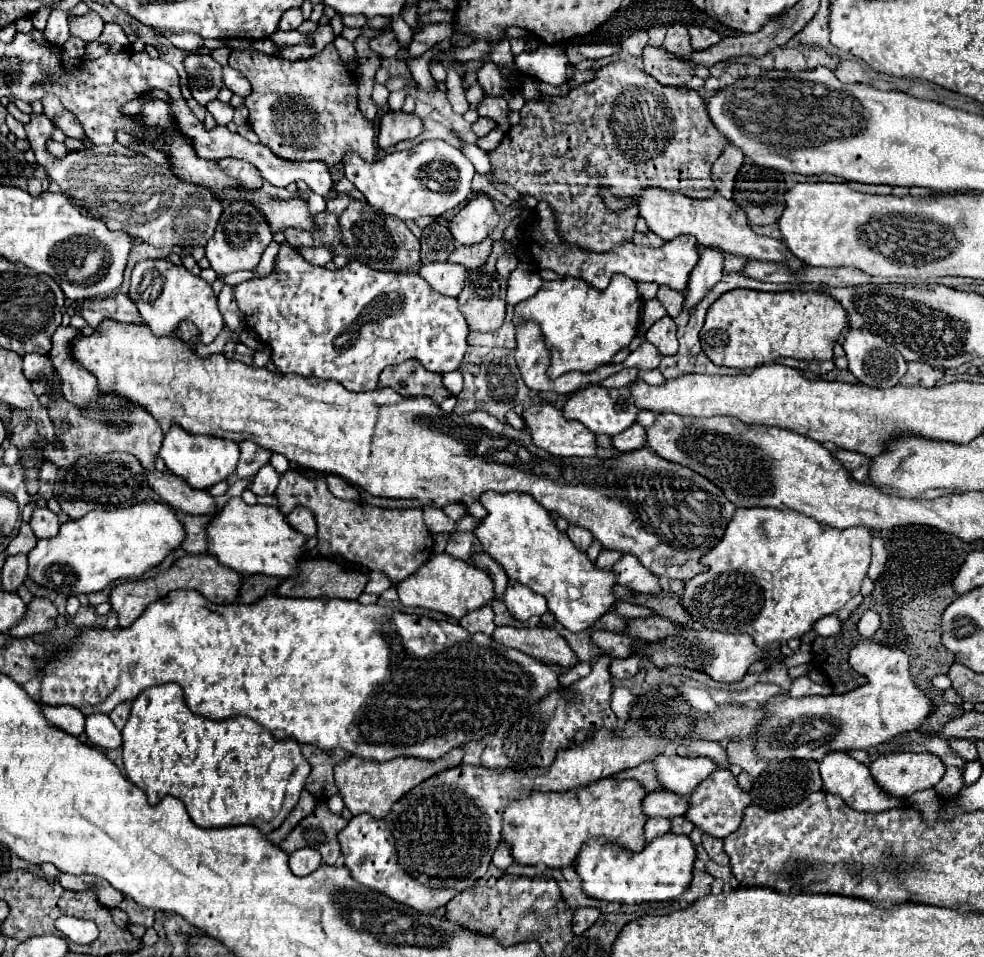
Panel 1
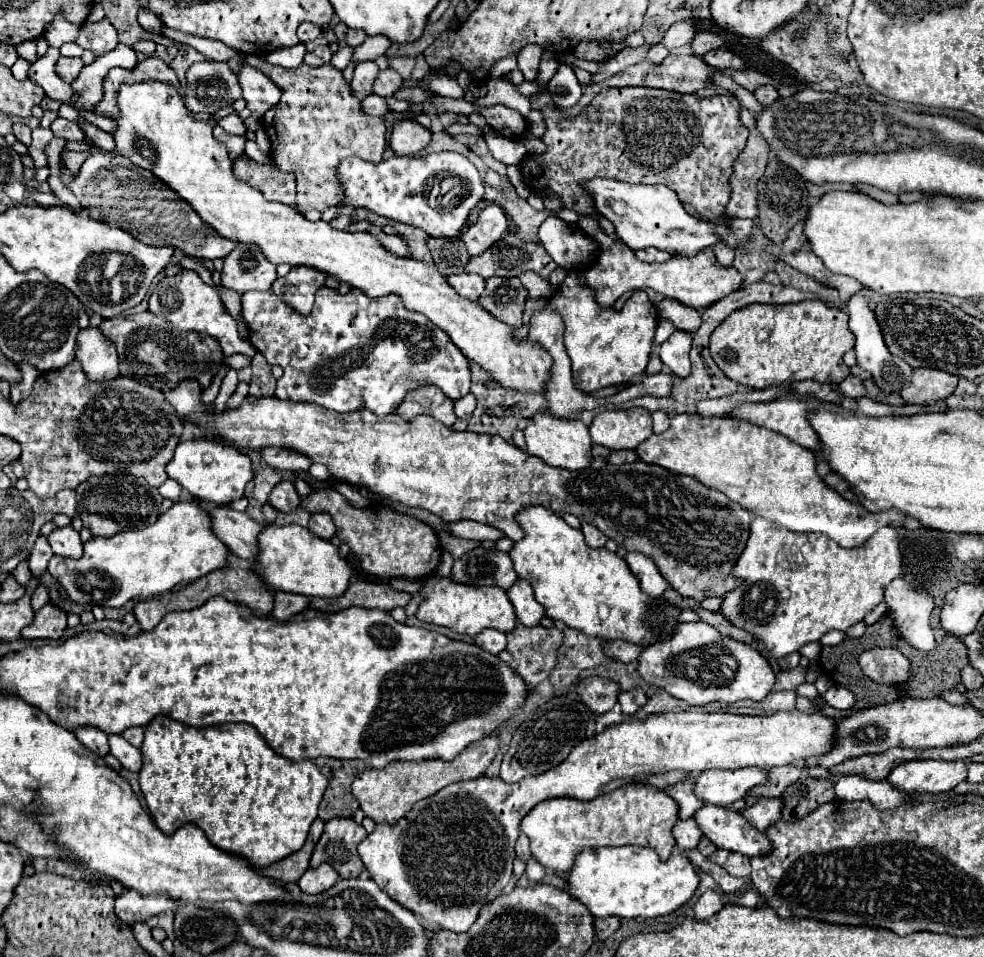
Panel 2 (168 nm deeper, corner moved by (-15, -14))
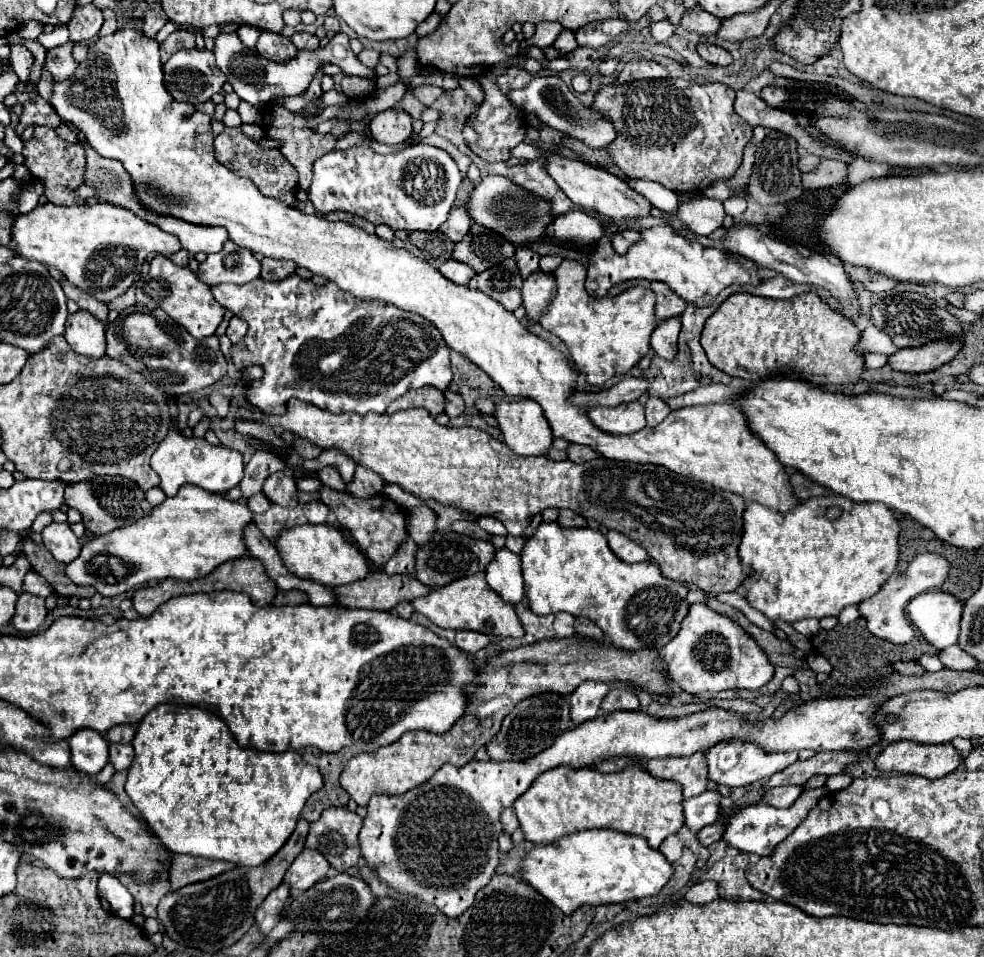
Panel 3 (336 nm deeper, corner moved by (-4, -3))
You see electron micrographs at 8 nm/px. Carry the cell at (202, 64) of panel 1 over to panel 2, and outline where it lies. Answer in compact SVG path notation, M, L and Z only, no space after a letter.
M225 61L193 63L185 79L183 97L191 113L215 113L241 97L237 75Z

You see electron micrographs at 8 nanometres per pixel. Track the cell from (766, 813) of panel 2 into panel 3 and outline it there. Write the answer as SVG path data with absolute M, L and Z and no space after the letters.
M784 786L784 788L770 788L764 796L762 796L762 804L774 806L774 808L788 808L792 802L796 802L796 798L800 796L800 786Z

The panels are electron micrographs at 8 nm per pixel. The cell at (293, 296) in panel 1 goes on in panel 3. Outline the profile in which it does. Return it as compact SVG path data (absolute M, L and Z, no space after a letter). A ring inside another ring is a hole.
M292 274L288 280L266 282L261 277L248 284L218 284L212 286L214 298L234 312L240 320L248 324L248 332L242 344L232 346L232 360L238 370L252 364L264 366L264 376L256 380L248 392L248 402L262 412L282 414L290 398L314 404L318 408L340 412L368 414L386 412L388 404L408 390L418 390L422 386L434 386L446 392L452 382L450 370L450 348L444 338L428 320L420 314L406 312L394 304L380 300L360 300L340 292L336 284L316 286L312 280L304 280ZM296 382L312 382L312 386L296 386Z

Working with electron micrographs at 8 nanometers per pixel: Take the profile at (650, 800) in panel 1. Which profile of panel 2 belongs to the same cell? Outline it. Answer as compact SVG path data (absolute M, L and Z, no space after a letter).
M705 805L693 817L703 829L705 837L713 839L719 849L735 851L745 857L763 857L773 849L765 833L755 831L755 827L751 827L743 815L727 807Z

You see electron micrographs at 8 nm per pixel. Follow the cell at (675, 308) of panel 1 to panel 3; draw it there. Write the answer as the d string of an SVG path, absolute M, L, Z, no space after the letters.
M652 282L650 288L652 288L652 292L656 294L656 306L654 306L654 310L656 310L658 322L668 320L668 318L672 318L672 316L680 316L680 314L684 312L686 302L684 302L680 296L676 296L666 284Z

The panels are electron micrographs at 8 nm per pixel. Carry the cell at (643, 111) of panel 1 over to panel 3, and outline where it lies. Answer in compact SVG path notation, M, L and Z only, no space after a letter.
M678 78L660 80L636 80L626 84L602 84L594 96L592 110L600 112L614 124L616 138L600 150L586 146L582 140L564 136L562 144L568 146L582 162L616 168L618 174L628 178L644 178L660 182L674 192L704 192L716 180L728 180L734 176L742 164L742 152L752 138L752 126L748 126L734 112L734 90L720 82L710 84L690 84Z

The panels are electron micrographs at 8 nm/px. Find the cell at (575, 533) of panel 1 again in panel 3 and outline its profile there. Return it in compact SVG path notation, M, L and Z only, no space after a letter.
M560 510L560 516L558 516L558 522L564 526L564 528L584 528L586 526L586 518L582 518L580 514L572 512L572 510Z

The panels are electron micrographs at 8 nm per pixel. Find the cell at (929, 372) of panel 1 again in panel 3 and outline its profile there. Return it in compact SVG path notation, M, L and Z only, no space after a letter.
M926 344L924 348L902 348L888 358L888 366L896 372L924 374L948 364L962 344Z

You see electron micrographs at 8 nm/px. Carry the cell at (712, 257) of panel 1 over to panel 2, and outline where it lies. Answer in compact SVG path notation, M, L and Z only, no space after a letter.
M719 243L719 247L713 247L713 251L715 251L717 261L721 265L725 265L725 267L731 267L733 265L733 255L735 255L733 247L727 247L727 243Z

